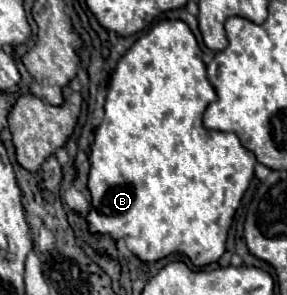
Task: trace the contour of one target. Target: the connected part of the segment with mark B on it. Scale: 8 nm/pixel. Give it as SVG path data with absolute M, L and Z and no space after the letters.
M163 20L159 24L155 24L145 36L141 36L133 48L121 58L121 62L117 64L111 80L109 80L109 90L107 90L107 102L105 102L105 116L95 132L95 142L91 144L91 152L89 152L89 178L87 178L87 188L91 192L91 210L87 214L87 226L93 234L103 234L109 236L111 240L125 240L127 250L137 256L143 262L155 262L161 258L167 258L171 254L183 254L189 258L189 262L195 268L203 268L211 262L217 262L223 252L225 252L225 240L227 240L227 232L231 228L231 220L233 214L253 178L253 168L257 164L253 152L245 150L239 142L239 138L231 132L209 132L203 128L201 124L201 116L207 108L207 104L211 104L213 100L217 100L217 94L213 90L213 86L207 80L205 74L205 64L201 60L201 50L197 46L195 36L191 34L189 26L185 22L179 20Z

